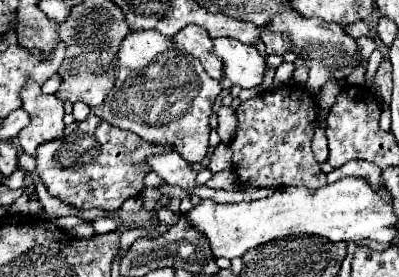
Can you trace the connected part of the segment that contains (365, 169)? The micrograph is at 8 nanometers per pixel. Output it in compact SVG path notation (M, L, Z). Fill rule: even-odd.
M348 161L346 165L342 165L340 169L334 169L332 173L326 175L326 183L332 183L336 179L342 179L346 175L364 175L368 177L374 185L378 185L378 181L382 181L380 177L380 169L376 169L372 163L366 163L366 161Z

